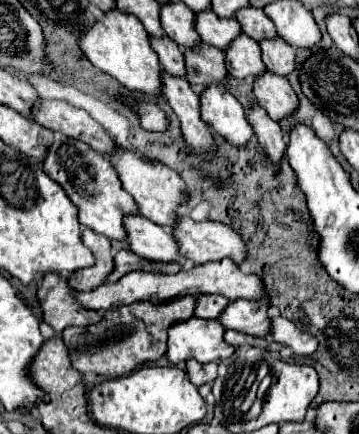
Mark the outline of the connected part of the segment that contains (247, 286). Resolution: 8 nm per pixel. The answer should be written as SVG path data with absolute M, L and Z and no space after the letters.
M222 259L222 261L212 261L212 263L204 263L198 267L192 267L188 271L180 271L176 275L164 275L164 273L144 273L144 271L132 271L128 275L124 275L120 281L116 283L104 283L102 287L96 287L94 291L88 293L78 293L78 301L94 311L108 311L108 309L116 309L134 301L150 301L150 303L162 303L162 301L172 301L172 299L180 299L186 295L222 295L226 299L262 299L264 293L264 285L262 281L252 275L252 273L244 273L232 259Z

